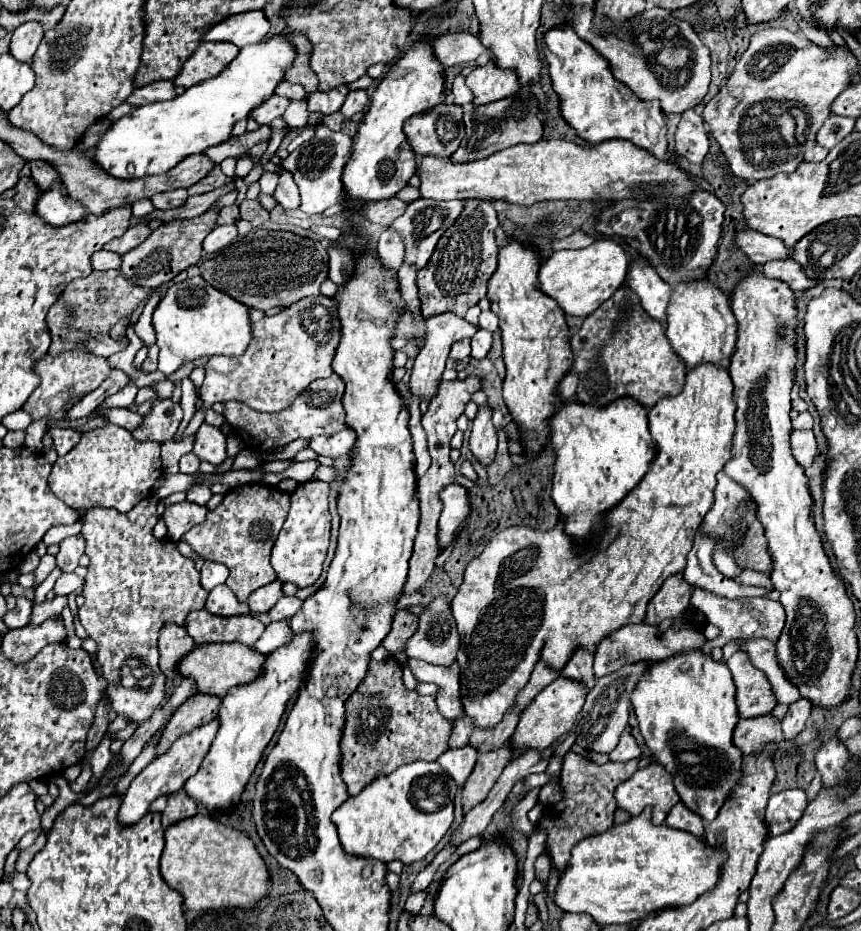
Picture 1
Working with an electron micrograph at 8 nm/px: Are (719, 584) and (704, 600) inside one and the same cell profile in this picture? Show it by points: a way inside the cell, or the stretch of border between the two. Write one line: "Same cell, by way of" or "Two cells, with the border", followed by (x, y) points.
Two cells, with the border (692, 586), (708, 589), (728, 599), (764, 597), (769, 595)

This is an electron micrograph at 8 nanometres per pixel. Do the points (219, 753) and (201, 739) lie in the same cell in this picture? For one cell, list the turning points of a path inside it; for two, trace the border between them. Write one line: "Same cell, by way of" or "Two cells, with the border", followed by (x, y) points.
Two cells, with the border (182, 790), (187, 779), (197, 773), (203, 759), (205, 759), (205, 755), (209, 752), (211, 743), (213, 743), (219, 732), (220, 721), (218, 718)

